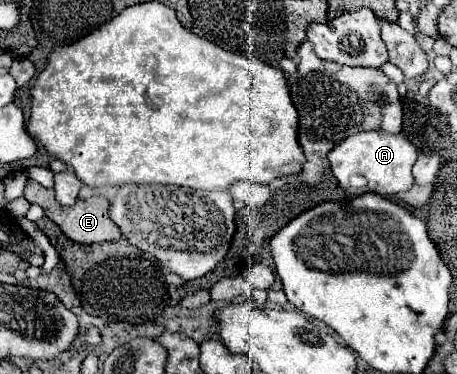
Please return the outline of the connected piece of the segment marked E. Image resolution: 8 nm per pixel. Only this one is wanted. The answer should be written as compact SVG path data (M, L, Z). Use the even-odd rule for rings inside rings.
M27 181L25 185L25 193L23 197L29 203L37 203L45 209L45 215L55 221L61 231L75 243L83 243L83 245L93 245L93 243L105 243L105 241L117 241L123 233L119 231L119 227L113 223L113 219L109 217L109 201L103 197L91 197L85 201L77 201L73 207L63 207L55 201L55 193L53 189L45 189L43 185L39 185L37 181Z

